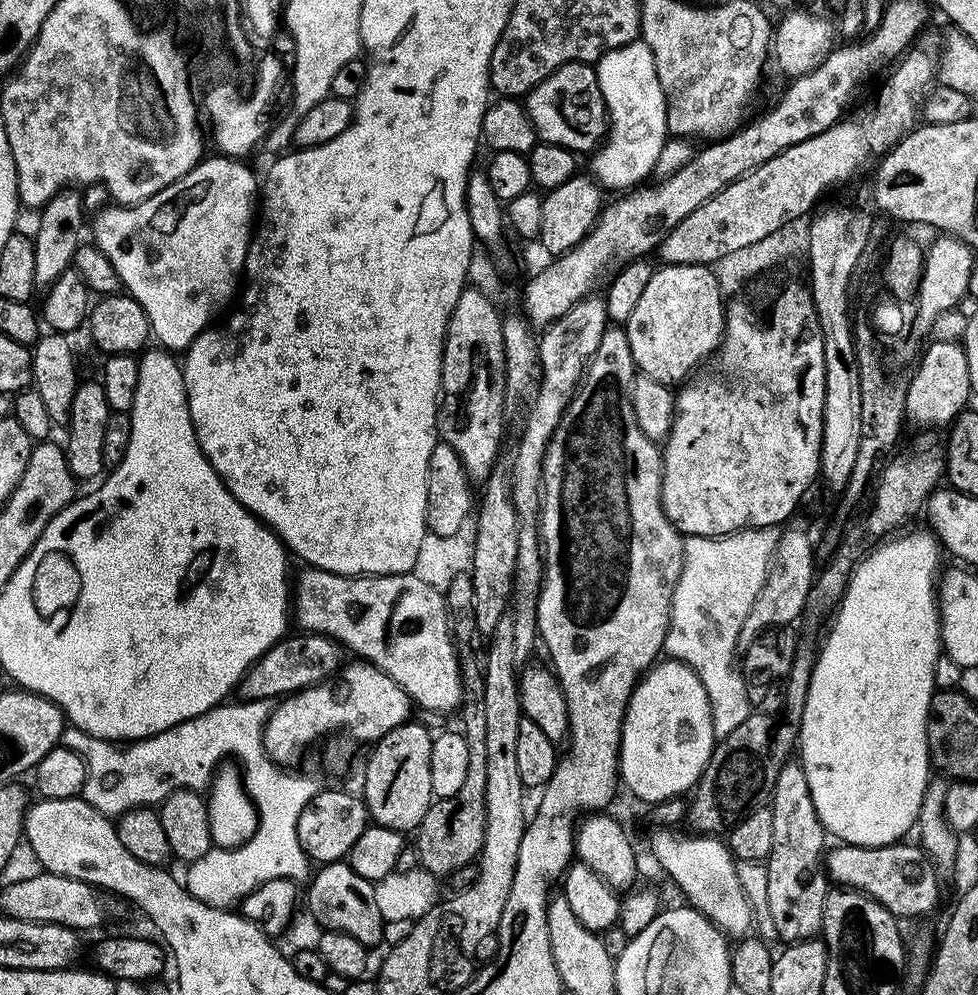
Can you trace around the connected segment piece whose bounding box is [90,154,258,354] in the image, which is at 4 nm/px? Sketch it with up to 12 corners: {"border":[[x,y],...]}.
{"border":[[201,159],[91,243],[183,353],[241,279],[258,212],[243,159]]}

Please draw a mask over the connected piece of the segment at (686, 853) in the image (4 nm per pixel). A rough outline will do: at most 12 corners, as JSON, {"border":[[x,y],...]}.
{"border":[[661,827],[652,856],[687,903],[743,938],[750,905],[723,839]]}

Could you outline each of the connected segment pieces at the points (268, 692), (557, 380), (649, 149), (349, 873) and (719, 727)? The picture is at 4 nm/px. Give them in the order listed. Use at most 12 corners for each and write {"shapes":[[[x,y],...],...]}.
{"shapes":[[[301,631],[266,650],[239,699],[272,702],[332,679],[337,640]],[[589,294],[539,337],[540,388],[511,467],[535,519],[550,437],[609,327]],[[642,39],[594,65],[608,134],[591,157],[605,189],[653,175],[668,107]],[[346,862],[317,867],[308,908],[319,927],[379,945],[375,883]],[[776,528],[684,536],[664,652],[717,741],[754,711],[738,634]]]}

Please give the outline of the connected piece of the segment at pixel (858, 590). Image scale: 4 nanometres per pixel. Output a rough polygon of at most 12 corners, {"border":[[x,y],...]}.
{"border":[[931,531],[855,565],[798,760],[825,833],[903,841],[942,654]]}

